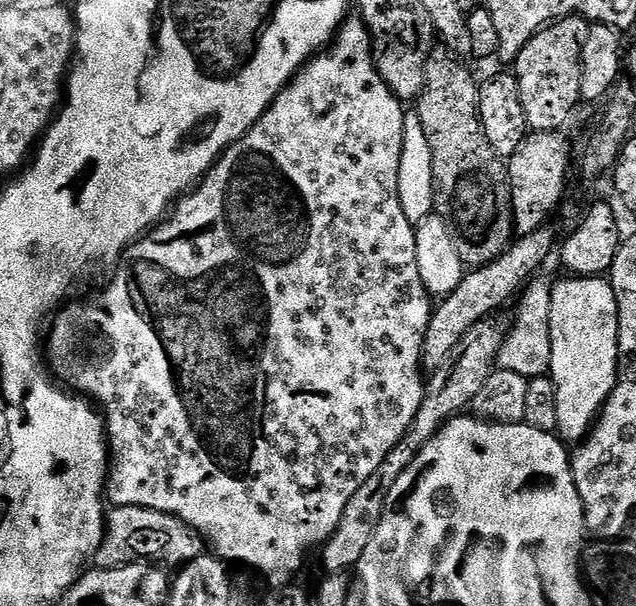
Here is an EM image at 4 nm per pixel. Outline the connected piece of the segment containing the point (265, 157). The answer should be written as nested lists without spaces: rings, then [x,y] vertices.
[[[347,18],[347,19],[344,19],[344,21],[343,21],[343,23],[342,23],[342,25],[341,25],[341,27],[340,27],[340,29],[339,29],[339,31],[338,31],[338,32],[336,32],[336,33],[335,33],[335,35],[334,35],[334,37],[333,37],[333,39],[332,39],[332,41],[331,41],[331,43],[330,43],[330,45],[329,45],[329,50],[323,50],[323,51],[320,51],[320,52],[319,52],[319,53],[318,53],[318,54],[316,54],[316,55],[314,55],[314,56],[312,56],[312,57],[311,57],[311,59],[310,59],[310,60],[308,60],[308,61],[307,61],[307,63],[306,63],[306,64],[304,64],[304,65],[303,65],[303,67],[302,67],[302,68],[300,68],[300,69],[299,69],[299,72],[298,72],[298,74],[296,74],[296,76],[294,76],[294,78],[293,78],[293,79],[292,79],[292,80],[291,80],[291,81],[289,81],[289,83],[287,83],[287,85],[286,85],[286,86],[285,86],[285,87],[284,87],[284,88],[283,88],[283,89],[281,89],[281,91],[280,91],[280,92],[279,92],[279,93],[278,93],[278,94],[277,94],[277,98],[276,98],[276,99],[275,99],[275,101],[274,101],[274,102],[272,102],[272,103],[271,103],[271,104],[270,104],[270,105],[269,105],[269,106],[268,106],[268,108],[267,108],[267,109],[266,109],[266,110],[265,110],[265,114],[261,114],[261,118],[260,118],[260,119],[259,119],[259,121],[257,121],[257,123],[256,123],[256,124],[255,124],[255,125],[253,125],[253,127],[252,127],[252,128],[251,128],[251,129],[249,129],[249,130],[248,130],[248,132],[246,132],[246,133],[245,133],[245,135],[243,135],[243,136],[242,136],[242,138],[240,138],[240,140],[238,140],[238,141],[237,141],[237,142],[233,142],[233,143],[232,143],[232,144],[231,144],[231,145],[229,145],[229,147],[227,147],[227,148],[226,148],[226,150],[225,150],[225,151],[224,151],[224,152],[223,152],[223,155],[222,155],[222,156],[220,156],[220,157],[219,157],[219,159],[218,159],[218,160],[216,160],[216,162],[215,162],[215,165],[214,165],[214,166],[212,166],[212,168],[210,168],[210,169],[209,169],[209,170],[208,170],[208,171],[207,171],[207,173],[205,173],[205,175],[204,175],[204,176],[203,176],[203,178],[202,178],[202,180],[200,180],[200,181],[199,181],[199,183],[198,183],[198,184],[196,184],[196,185],[195,185],[195,187],[194,187],[194,188],[192,188],[192,189],[191,189],[191,191],[190,191],[190,192],[188,192],[188,193],[186,193],[186,194],[184,194],[184,195],[182,195],[182,196],[180,196],[180,197],[179,197],[179,199],[178,199],[178,201],[177,201],[177,203],[176,203],[176,204],[175,204],[175,205],[174,205],[174,207],[172,207],[172,209],[171,209],[171,211],[170,211],[170,213],[169,213],[169,218],[167,218],[167,219],[164,219],[164,220],[163,220],[163,221],[162,221],[162,223],[160,223],[160,224],[159,224],[159,225],[158,225],[158,228],[157,228],[157,232],[160,232],[160,234],[161,234],[161,235],[163,235],[163,236],[164,236],[164,238],[165,238],[165,239],[167,239],[167,240],[147,240],[147,239],[151,239],[151,238],[140,238],[140,239],[138,239],[138,240],[136,240],[136,241],[135,241],[135,243],[134,243],[134,244],[132,244],[132,245],[131,245],[131,247],[130,247],[130,249],[129,249],[129,257],[130,257],[130,256],[131,256],[131,268],[123,268],[123,269],[121,269],[121,270],[120,270],[120,272],[119,272],[119,273],[117,273],[117,274],[116,274],[116,276],[115,276],[115,277],[113,277],[113,278],[112,278],[112,280],[111,280],[111,281],[109,281],[109,282],[108,282],[108,284],[107,284],[107,288],[103,288],[103,289],[101,289],[101,290],[100,290],[100,292],[99,292],[99,293],[97,293],[97,294],[96,294],[96,296],[95,296],[95,297],[93,297],[93,298],[92,298],[92,300],[79,300],[79,301],[77,301],[77,302],[76,302],[76,304],[71,304],[71,303],[68,303],[68,304],[67,304],[67,305],[66,305],[66,306],[63,306],[63,307],[60,307],[60,308],[59,308],[59,309],[58,309],[58,311],[56,311],[56,312],[55,312],[55,313],[54,313],[54,316],[53,316],[53,319],[55,319],[55,321],[53,321],[53,322],[52,322],[52,324],[51,324],[51,333],[49,333],[49,334],[48,334],[48,336],[47,336],[47,333],[46,333],[46,336],[45,336],[45,360],[46,360],[46,363],[47,363],[47,364],[48,364],[48,365],[49,365],[49,372],[50,372],[50,375],[51,375],[51,376],[52,376],[52,377],[54,377],[54,379],[55,379],[55,380],[56,380],[56,381],[58,381],[58,383],[59,383],[59,384],[60,384],[60,385],[63,385],[63,386],[66,386],[66,387],[67,387],[67,388],[68,388],[68,389],[70,389],[70,391],[71,391],[71,392],[72,392],[72,393],[75,393],[75,394],[78,394],[78,395],[80,395],[80,396],[82,396],[82,397],[84,397],[84,398],[86,398],[86,399],[87,399],[87,400],[88,400],[88,401],[91,401],[91,402],[94,402],[94,403],[95,403],[95,404],[96,404],[96,405],[98,405],[98,407],[99,407],[99,408],[100,408],[100,409],[101,409],[101,412],[102,412],[102,415],[103,415],[103,416],[104,416],[104,417],[105,417],[105,435],[106,435],[106,438],[107,438],[107,442],[108,442],[108,445],[109,445],[109,471],[108,471],[108,474],[107,474],[107,483],[106,483],[106,485],[105,485],[105,496],[106,496],[106,499],[107,499],[107,500],[108,500],[108,501],[110,501],[110,503],[111,503],[111,504],[112,504],[112,505],[114,505],[114,507],[116,507],[116,508],[120,508],[120,507],[121,507],[121,506],[141,506],[141,507],[142,507],[142,508],[148,508],[148,509],[149,509],[149,510],[157,510],[157,511],[158,511],[158,512],[164,512],[164,513],[165,513],[165,514],[173,514],[173,515],[174,515],[174,516],[176,516],[176,517],[177,517],[177,518],[181,518],[181,522],[185,522],[185,523],[186,523],[186,524],[187,524],[187,525],[189,525],[189,526],[190,526],[190,528],[191,528],[191,529],[192,529],[192,530],[193,530],[193,531],[195,531],[195,534],[196,534],[196,536],[198,536],[198,537],[199,537],[199,539],[200,539],[200,540],[202,540],[202,541],[203,541],[203,543],[204,543],[204,545],[206,545],[206,547],[207,547],[207,548],[208,548],[208,549],[210,549],[210,551],[211,551],[211,552],[212,552],[212,553],[214,553],[214,555],[216,555],[216,556],[218,556],[218,557],[219,557],[219,559],[221,559],[221,560],[225,560],[225,561],[227,561],[227,563],[228,563],[228,565],[231,565],[231,566],[236,566],[236,565],[235,565],[235,564],[244,564],[244,566],[245,566],[245,567],[247,567],[247,568],[252,568],[252,570],[253,570],[253,571],[255,571],[255,572],[260,572],[260,574],[261,574],[261,575],[263,575],[263,576],[264,576],[264,578],[265,578],[265,579],[267,579],[267,580],[272,580],[272,581],[271,581],[271,582],[270,582],[270,583],[271,583],[271,584],[272,584],[272,585],[275,585],[275,586],[283,586],[283,585],[286,585],[286,584],[287,584],[287,583],[288,583],[288,581],[290,581],[290,580],[291,580],[291,579],[292,579],[292,577],[294,577],[294,576],[291,576],[291,575],[293,575],[293,574],[294,574],[294,572],[295,572],[295,571],[297,571],[297,570],[298,570],[298,568],[299,568],[299,567],[301,567],[301,566],[302,566],[302,564],[303,564],[303,555],[305,555],[305,554],[306,554],[306,552],[307,552],[307,551],[309,551],[309,550],[310,550],[310,548],[315,548],[315,547],[316,547],[316,548],[315,548],[315,549],[318,549],[318,548],[319,548],[319,547],[320,547],[320,546],[322,546],[322,545],[324,545],[324,544],[326,544],[326,542],[327,542],[327,540],[328,540],[328,538],[329,538],[329,537],[330,537],[330,536],[332,536],[332,535],[333,535],[333,533],[335,533],[335,531],[336,531],[336,530],[337,530],[337,522],[341,522],[341,514],[345,514],[345,506],[346,506],[346,504],[348,504],[348,502],[349,502],[349,498],[353,498],[353,494],[357,494],[357,486],[362,486],[362,485],[363,485],[363,484],[364,484],[364,482],[366,482],[366,481],[367,481],[367,479],[369,479],[369,478],[370,478],[370,476],[371,476],[371,475],[373,475],[373,474],[374,474],[374,473],[375,473],[375,471],[377,471],[377,466],[381,466],[381,462],[385,462],[385,458],[389,458],[389,454],[390,454],[390,452],[392,452],[392,451],[393,451],[393,446],[397,446],[397,442],[401,442],[401,441],[402,441],[402,440],[403,440],[403,439],[404,439],[404,438],[405,438],[405,434],[406,434],[406,433],[407,433],[407,431],[408,431],[408,430],[409,430],[409,426],[413,426],[413,418],[417,418],[417,410],[421,410],[421,402],[422,402],[422,401],[423,401],[423,394],[424,394],[424,391],[425,391],[425,365],[424,365],[424,362],[423,362],[423,347],[424,347],[424,346],[425,346],[425,334],[426,334],[426,333],[427,333],[427,331],[428,331],[428,330],[429,330],[429,322],[430,322],[430,321],[431,321],[431,314],[432,314],[432,311],[433,311],[433,300],[432,300],[432,297],[431,297],[431,296],[430,296],[430,295],[429,295],[429,293],[428,293],[428,291],[427,291],[427,288],[426,288],[426,286],[425,286],[425,285],[424,285],[424,284],[423,284],[423,283],[422,283],[422,282],[421,282],[421,270],[420,270],[420,269],[419,269],[419,267],[418,267],[418,266],[417,266],[417,246],[416,246],[416,245],[415,245],[415,230],[416,230],[416,225],[414,225],[414,224],[411,224],[411,223],[410,223],[410,222],[409,222],[409,218],[405,218],[405,210],[401,210],[401,194],[400,194],[400,193],[399,193],[399,191],[398,191],[398,190],[397,190],[397,178],[398,178],[398,177],[399,177],[399,175],[400,175],[400,174],[401,174],[401,150],[402,150],[402,149],[403,149],[403,131],[404,131],[404,130],[405,130],[405,122],[404,122],[404,121],[403,121],[403,118],[404,118],[404,115],[405,115],[405,109],[403,109],[403,108],[405,108],[405,104],[404,104],[404,101],[402,101],[402,100],[398,100],[398,99],[397,99],[397,98],[396,98],[396,97],[395,97],[395,95],[394,95],[394,94],[393,94],[393,90],[389,90],[389,86],[388,86],[388,85],[387,85],[387,83],[386,83],[386,82],[385,82],[385,81],[384,81],[384,80],[383,80],[383,79],[382,79],[382,78],[381,78],[381,74],[380,74],[380,73],[379,73],[379,72],[378,72],[378,70],[377,70],[377,69],[375,69],[375,57],[374,57],[374,55],[373,55],[373,41],[372,41],[372,38],[371,38],[371,31],[369,31],[369,29],[368,29],[368,28],[366,28],[366,27],[365,27],[365,25],[364,25],[364,24],[363,24],[363,22],[362,22],[362,19],[359,19],[359,18],[354,18],[354,19],[355,19],[355,20],[351,20],[351,19],[352,19],[352,18]]]

